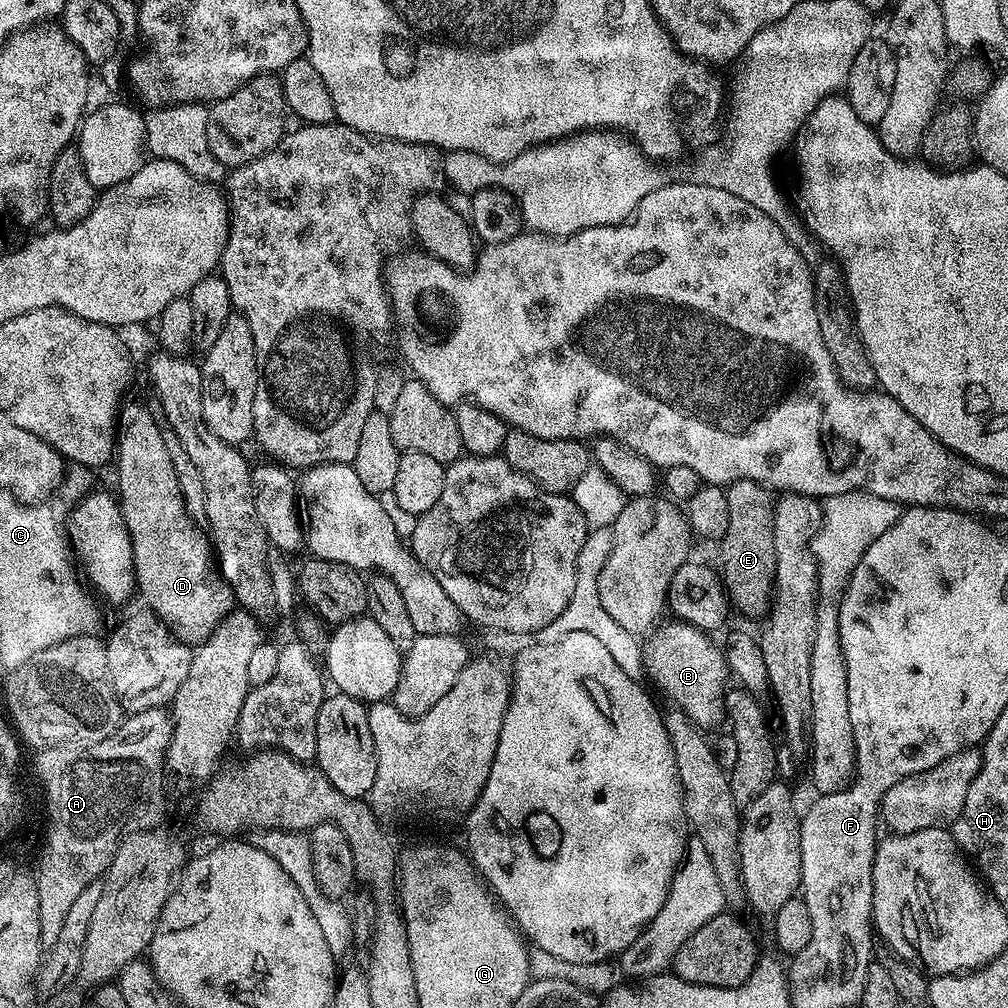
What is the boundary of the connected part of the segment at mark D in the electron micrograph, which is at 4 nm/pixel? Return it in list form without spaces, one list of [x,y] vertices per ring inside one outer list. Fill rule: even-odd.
[[[127,404],[118,412],[118,451],[114,465],[120,483],[120,513],[132,539],[138,592],[144,595],[148,603],[145,605],[181,640],[199,642],[216,629],[227,612],[233,611],[232,587],[220,574],[205,529],[184,509],[174,462],[166,454],[161,421],[152,417],[150,409]]]

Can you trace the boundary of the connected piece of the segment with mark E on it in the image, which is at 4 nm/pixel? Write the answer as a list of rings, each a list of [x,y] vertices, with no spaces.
[[[735,480],[727,485],[726,502],[730,505],[730,526],[726,526],[726,534],[718,541],[720,548],[720,564],[718,572],[724,581],[731,605],[740,610],[744,616],[763,617],[767,613],[776,581],[776,551],[774,550],[774,496],[767,488],[763,488],[753,480]]]

